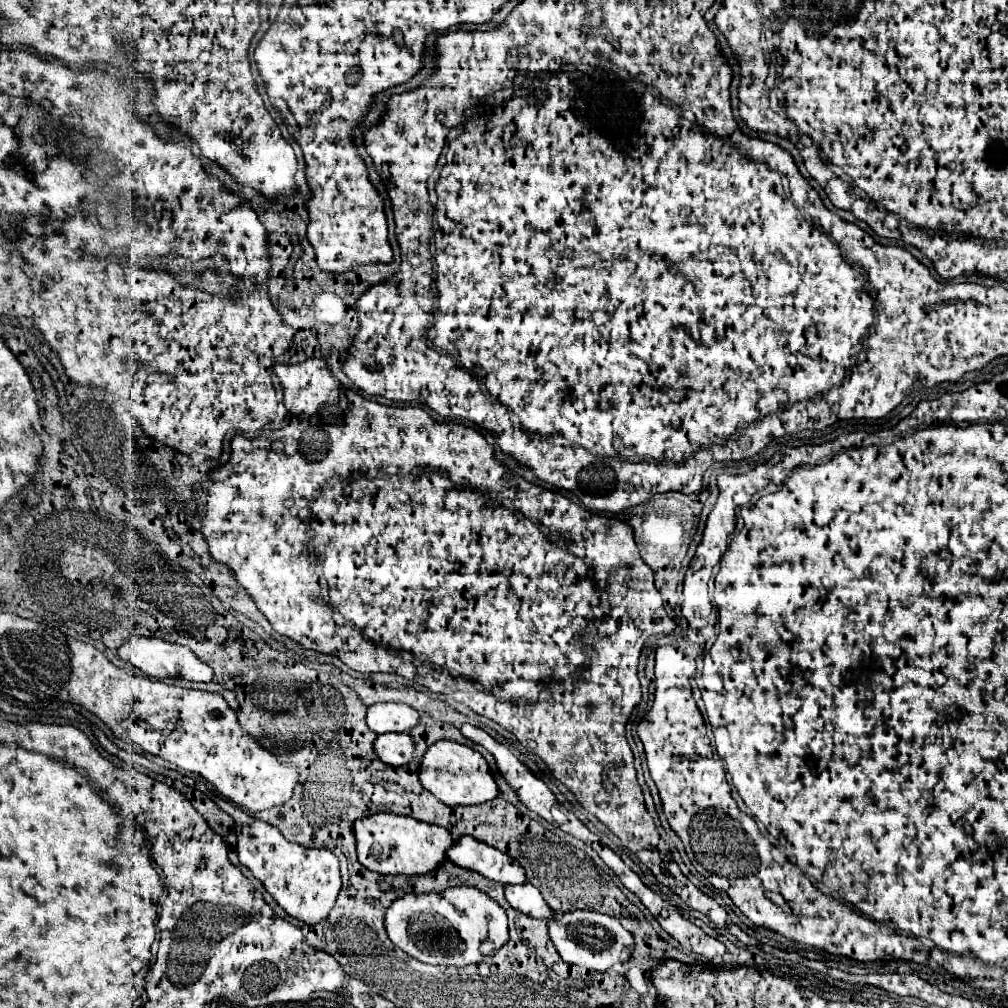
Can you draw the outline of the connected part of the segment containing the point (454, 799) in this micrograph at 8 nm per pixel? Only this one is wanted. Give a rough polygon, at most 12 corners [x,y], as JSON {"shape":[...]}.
{"shape":[[432,744],[420,782],[446,806],[500,796],[484,756]]}

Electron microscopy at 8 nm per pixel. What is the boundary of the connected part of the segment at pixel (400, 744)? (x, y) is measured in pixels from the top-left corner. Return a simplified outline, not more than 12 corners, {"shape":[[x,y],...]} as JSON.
{"shape":[[410,734],[378,736],[374,752],[392,766],[408,764],[414,756]]}

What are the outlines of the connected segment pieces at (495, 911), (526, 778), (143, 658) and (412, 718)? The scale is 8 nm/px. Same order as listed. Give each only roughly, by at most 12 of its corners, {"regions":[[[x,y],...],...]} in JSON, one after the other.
{"regions":[[[472,886],[406,894],[384,924],[426,964],[482,964],[504,908]],[[482,728],[460,732],[496,758],[500,774],[532,812],[554,824],[558,800],[506,746]],[[130,638],[124,662],[150,678],[210,682],[198,656],[158,638]],[[382,702],[368,708],[376,734],[410,732],[420,714],[406,704]]]}

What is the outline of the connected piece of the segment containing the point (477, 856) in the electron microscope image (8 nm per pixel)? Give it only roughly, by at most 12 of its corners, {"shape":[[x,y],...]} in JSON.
{"shape":[[460,836],[448,860],[500,884],[526,884],[508,854]]}

